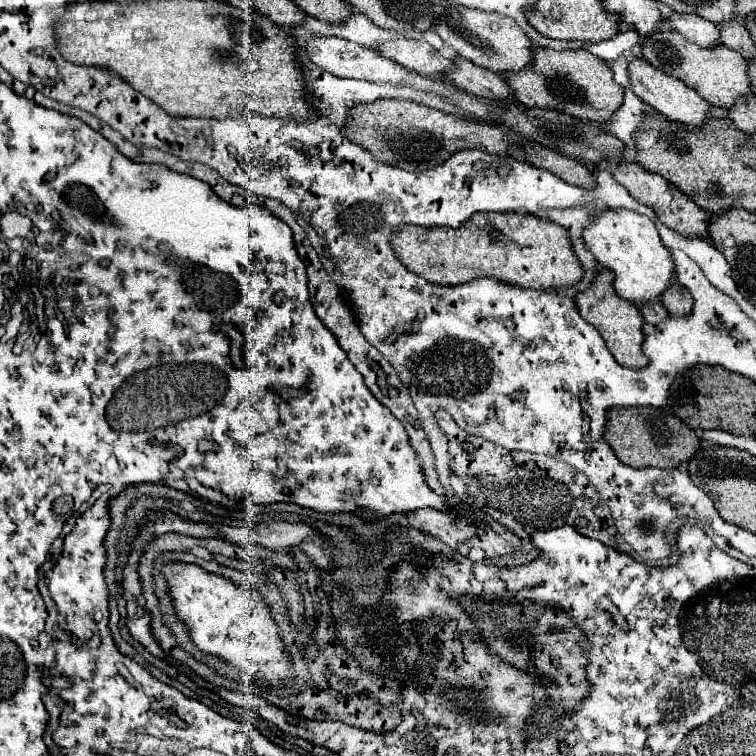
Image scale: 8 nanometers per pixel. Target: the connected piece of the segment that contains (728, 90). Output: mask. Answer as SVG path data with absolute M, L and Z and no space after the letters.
M656 30L654 34L646 36L640 44L642 56L646 62L650 62L654 68L660 68L662 72L682 80L686 86L696 90L706 102L720 106L720 108L730 108L736 98L744 96L750 92L750 80L746 76L746 60L742 54L726 48L724 44L716 44L710 48L702 48L678 32L670 30Z

